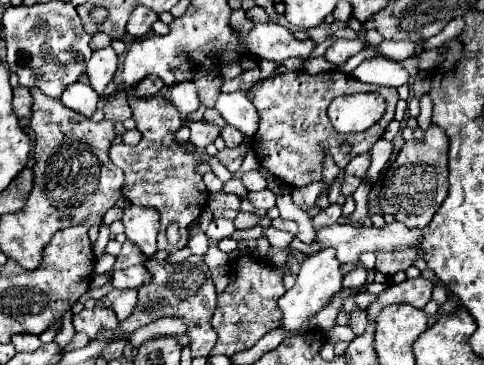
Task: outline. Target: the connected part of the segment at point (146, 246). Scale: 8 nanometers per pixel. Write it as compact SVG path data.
M128 206L124 210L122 224L126 228L126 238L134 242L146 256L158 252L156 236L160 230L160 216L156 210L142 206Z

